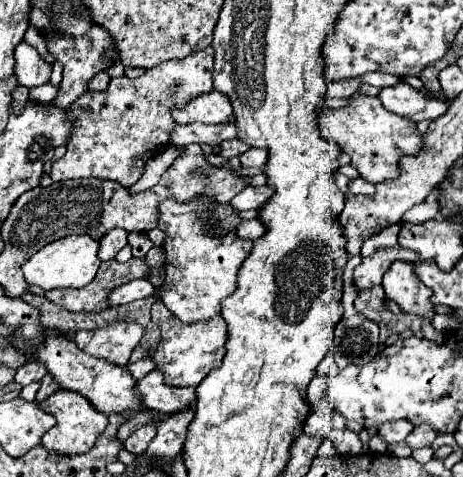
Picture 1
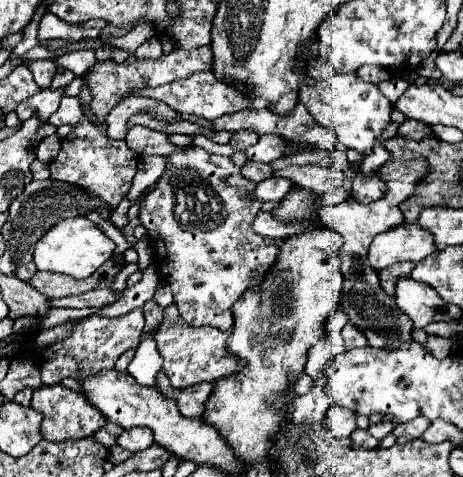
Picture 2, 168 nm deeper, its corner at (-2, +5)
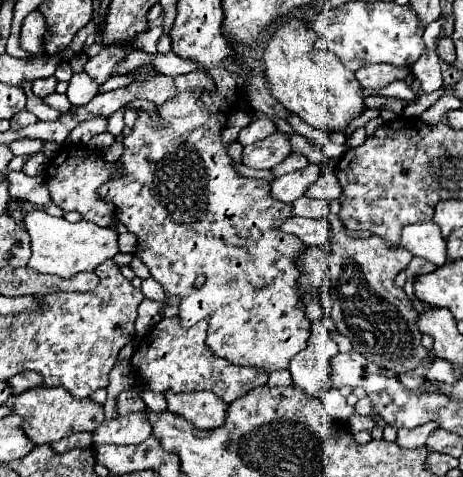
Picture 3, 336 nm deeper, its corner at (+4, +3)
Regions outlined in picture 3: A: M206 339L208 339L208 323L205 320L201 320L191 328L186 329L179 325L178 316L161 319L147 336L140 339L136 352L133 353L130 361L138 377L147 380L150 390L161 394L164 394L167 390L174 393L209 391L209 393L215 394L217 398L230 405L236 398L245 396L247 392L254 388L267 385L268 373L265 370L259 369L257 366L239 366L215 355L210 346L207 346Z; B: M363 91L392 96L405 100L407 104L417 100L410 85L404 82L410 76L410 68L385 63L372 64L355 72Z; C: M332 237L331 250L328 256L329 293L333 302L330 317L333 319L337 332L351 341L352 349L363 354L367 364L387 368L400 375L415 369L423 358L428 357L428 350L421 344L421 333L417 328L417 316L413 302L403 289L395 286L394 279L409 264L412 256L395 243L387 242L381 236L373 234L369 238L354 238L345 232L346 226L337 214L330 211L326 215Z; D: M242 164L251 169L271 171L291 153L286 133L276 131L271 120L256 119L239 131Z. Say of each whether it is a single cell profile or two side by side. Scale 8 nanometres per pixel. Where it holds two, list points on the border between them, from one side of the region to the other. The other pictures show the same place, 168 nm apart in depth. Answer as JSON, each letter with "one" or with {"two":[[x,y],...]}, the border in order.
{"A":"one","B":{"two":[[403,81],[396,79],[376,92]]},"C":"one","D":{"two":[[276,131],[263,139],[242,147]]}}

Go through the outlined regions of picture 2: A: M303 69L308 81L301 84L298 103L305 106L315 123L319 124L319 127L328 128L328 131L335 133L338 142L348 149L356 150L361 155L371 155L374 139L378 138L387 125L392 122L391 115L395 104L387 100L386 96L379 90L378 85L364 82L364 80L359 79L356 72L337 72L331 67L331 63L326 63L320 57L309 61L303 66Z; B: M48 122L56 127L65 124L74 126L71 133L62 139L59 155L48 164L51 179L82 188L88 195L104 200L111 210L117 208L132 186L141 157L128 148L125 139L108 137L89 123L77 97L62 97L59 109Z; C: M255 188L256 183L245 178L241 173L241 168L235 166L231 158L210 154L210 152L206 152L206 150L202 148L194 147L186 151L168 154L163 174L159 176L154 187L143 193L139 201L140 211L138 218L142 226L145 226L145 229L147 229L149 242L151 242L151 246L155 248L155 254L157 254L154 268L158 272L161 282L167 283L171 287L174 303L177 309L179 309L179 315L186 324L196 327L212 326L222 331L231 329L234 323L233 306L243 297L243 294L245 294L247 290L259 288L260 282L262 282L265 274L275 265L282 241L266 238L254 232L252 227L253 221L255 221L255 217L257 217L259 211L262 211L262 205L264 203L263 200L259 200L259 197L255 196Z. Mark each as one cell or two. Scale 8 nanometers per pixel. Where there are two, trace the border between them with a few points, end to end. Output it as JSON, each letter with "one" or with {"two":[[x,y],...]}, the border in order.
{"A":"one","B":"one","C":"one"}

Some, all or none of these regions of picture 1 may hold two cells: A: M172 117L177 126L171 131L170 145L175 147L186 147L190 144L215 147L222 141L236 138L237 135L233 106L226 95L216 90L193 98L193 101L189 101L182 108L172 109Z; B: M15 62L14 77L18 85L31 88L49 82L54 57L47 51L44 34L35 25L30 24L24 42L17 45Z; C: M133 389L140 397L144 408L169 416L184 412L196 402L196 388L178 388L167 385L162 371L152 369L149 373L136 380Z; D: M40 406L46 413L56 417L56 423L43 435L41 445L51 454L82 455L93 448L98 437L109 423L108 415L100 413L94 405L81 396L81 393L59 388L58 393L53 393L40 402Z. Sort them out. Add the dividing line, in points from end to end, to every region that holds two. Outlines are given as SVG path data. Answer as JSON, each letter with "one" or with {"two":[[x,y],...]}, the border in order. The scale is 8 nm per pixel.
{"A":{"two":[[177,124],[195,121],[209,124],[229,122],[233,124]]},"B":{"two":[[24,42],[27,41],[51,64]]},"C":"one","D":"one"}

